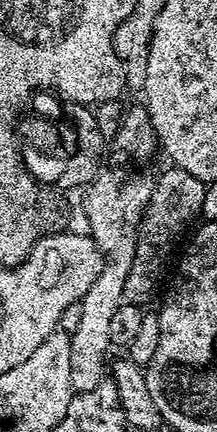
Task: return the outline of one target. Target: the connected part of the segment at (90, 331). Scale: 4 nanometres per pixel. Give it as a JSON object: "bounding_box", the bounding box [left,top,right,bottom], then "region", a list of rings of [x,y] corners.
{"bounding_box":[69,169,155,394],"region":[[[106,169],[99,171],[95,180],[86,187],[87,198],[83,201],[83,209],[87,212],[86,228],[95,241],[95,246],[103,253],[103,270],[93,281],[93,287],[85,291],[82,301],[79,302],[81,319],[77,322],[77,327],[69,333],[69,383],[72,394],[93,391],[97,383],[105,380],[109,369],[107,349],[112,348],[109,326],[113,324],[113,314],[117,307],[124,304],[125,275],[129,275],[129,267],[133,267],[143,209],[149,203],[155,186],[154,180],[143,173],[130,174],[125,169]]]}

